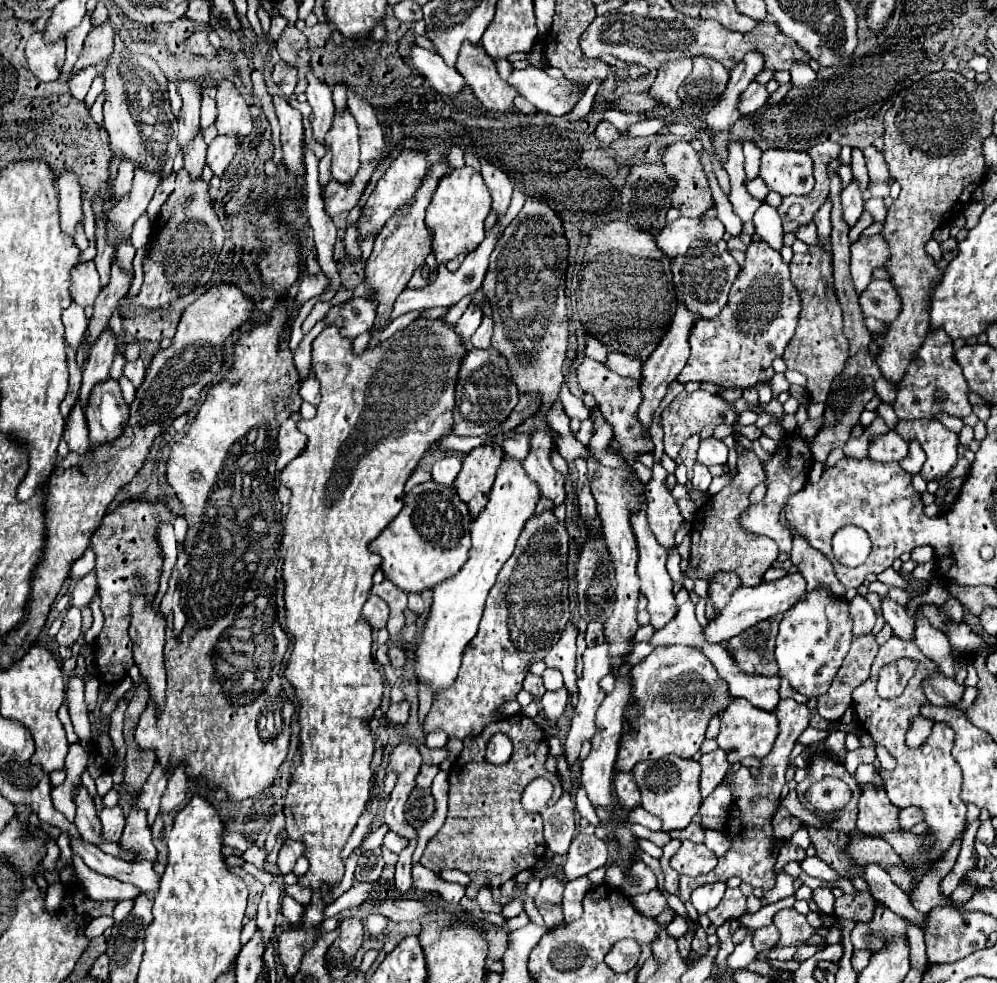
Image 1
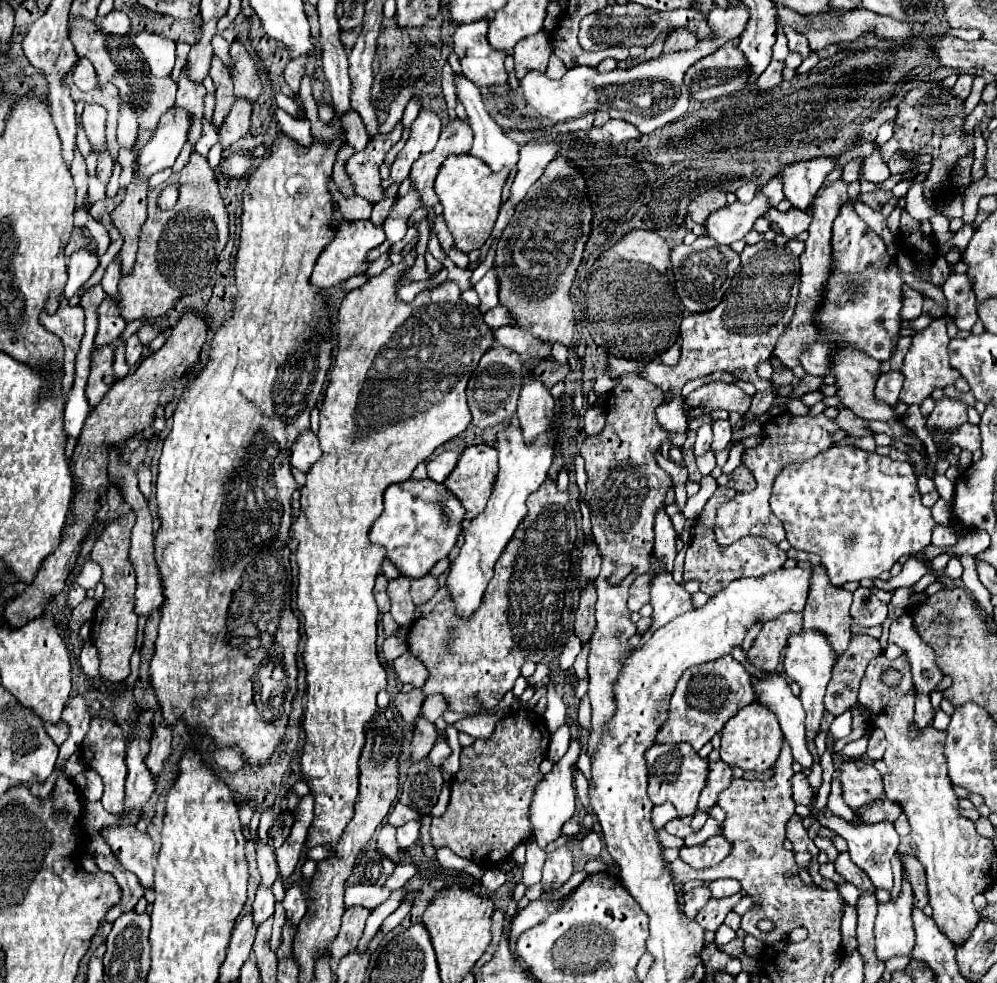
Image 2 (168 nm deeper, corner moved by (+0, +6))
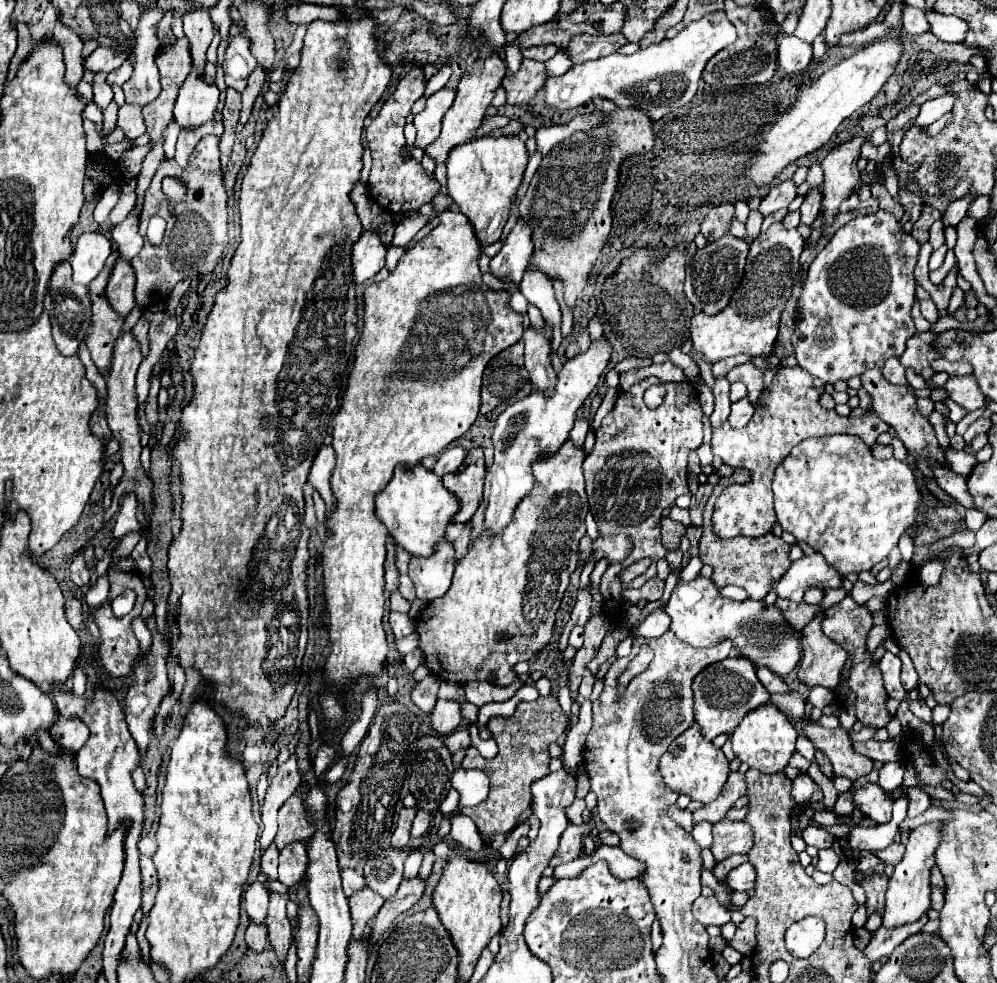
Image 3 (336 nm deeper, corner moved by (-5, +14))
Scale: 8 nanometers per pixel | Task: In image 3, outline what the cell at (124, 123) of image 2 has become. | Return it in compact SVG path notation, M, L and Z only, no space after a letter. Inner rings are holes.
M157 5L153 7L143 7L139 25L135 27L135 69L129 81L123 83L125 91L125 101L131 105L145 107L161 91L159 85L159 71L155 65L155 53L159 49L159 39L157 39L157 25L163 19L165 11Z

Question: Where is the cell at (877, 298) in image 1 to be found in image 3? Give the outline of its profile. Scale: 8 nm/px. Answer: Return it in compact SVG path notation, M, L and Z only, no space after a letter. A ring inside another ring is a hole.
M917 287L917 299L919 299L919 303L921 303L921 313L923 313L923 317L933 325L933 323L939 319L939 311L937 311L935 303L931 301L929 293L927 293L923 287Z

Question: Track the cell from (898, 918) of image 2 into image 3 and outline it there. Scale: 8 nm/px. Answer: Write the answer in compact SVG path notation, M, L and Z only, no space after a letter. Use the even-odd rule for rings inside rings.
M925 823L915 827L909 833L907 851L903 859L895 865L895 871L889 879L887 887L887 903L883 913L883 927L901 927L907 923L917 921L925 911L929 911L929 895L931 895L931 869L935 867L935 849L939 847L939 833L943 831L943 823Z

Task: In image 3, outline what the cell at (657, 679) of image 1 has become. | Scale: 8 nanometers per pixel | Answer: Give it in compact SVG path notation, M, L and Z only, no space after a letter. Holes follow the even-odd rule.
M743 657L723 659L701 671L693 681L693 691L695 691L695 721L701 725L703 737L709 741L713 741L721 733L731 733L749 711L769 703L769 693L757 679L753 663Z

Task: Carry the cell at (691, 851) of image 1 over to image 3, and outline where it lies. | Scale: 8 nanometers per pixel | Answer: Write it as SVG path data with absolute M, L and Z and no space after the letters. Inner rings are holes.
M719 821L713 825L713 855L717 861L723 861L735 853L749 853L753 845L751 825L747 821Z

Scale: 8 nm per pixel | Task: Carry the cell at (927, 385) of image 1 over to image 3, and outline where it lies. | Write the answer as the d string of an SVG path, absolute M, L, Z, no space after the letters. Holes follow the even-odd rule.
M931 331L915 333L915 335L911 337L911 341L907 341L907 349L903 351L903 355L901 355L901 359L899 359L901 365L903 365L903 367L913 367L913 369L919 373L921 369L929 367L929 363L931 363L933 359L939 359L939 353L937 353L933 347L929 347L935 337L937 337L937 335L931 333Z

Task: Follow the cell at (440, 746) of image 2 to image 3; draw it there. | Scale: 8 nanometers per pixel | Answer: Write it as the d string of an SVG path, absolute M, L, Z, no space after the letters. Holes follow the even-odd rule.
M457 729L445 737L445 745L447 749L451 749L451 753L455 753L457 749L467 749L471 747L471 735L467 729Z

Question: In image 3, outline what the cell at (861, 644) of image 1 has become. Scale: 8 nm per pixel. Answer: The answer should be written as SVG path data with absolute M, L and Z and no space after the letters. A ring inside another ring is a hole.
M875 625L869 633L869 639L867 639L867 645L871 651L875 651L883 641L889 639L889 627L887 625Z

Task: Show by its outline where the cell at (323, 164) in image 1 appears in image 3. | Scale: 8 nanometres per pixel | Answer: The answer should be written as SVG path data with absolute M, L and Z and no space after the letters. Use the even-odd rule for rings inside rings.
M365 231L353 245L353 275L357 283L373 279L385 267L385 245L379 235Z

